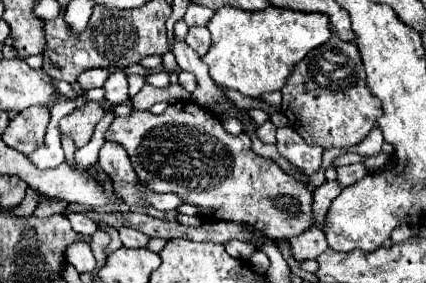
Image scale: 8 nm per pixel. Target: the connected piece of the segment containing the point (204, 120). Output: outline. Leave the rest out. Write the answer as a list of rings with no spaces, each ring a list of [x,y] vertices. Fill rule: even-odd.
[[[192,100],[174,102],[162,114],[132,112],[128,118],[114,118],[106,132],[106,140],[118,142],[126,148],[132,166],[142,182],[156,192],[172,192],[182,198],[182,202],[192,204],[198,208],[198,216],[206,222],[212,220],[226,220],[226,222],[246,222],[258,226],[266,236],[274,240],[290,240],[308,228],[314,226],[314,212],[312,212],[312,194],[300,184],[294,182],[274,160],[262,158],[254,154],[250,138],[242,132],[240,136],[232,136],[224,130],[222,122],[210,114],[210,110],[196,106]],[[280,194],[290,194],[300,200],[300,216],[286,214],[284,208],[276,206],[274,198]]]

